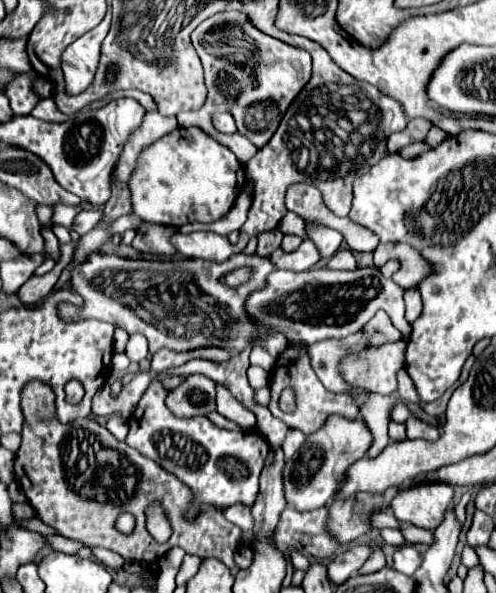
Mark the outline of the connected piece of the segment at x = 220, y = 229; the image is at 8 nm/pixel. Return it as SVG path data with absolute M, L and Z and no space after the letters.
M244 191L238 195L234 207L228 211L228 215L224 215L224 219L220 219L218 223L208 223L208 225L202 225L202 223L192 223L192 225L184 225L180 231L182 233L192 233L192 231L212 231L212 233L218 233L222 237L226 237L228 233L232 231L238 231L244 221L246 221L246 213L250 209L250 199L244 195Z

